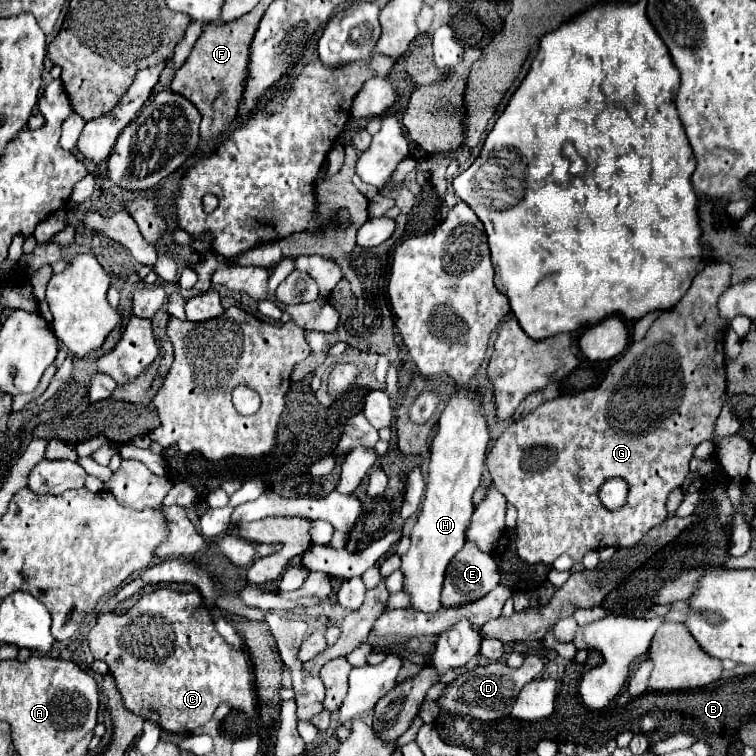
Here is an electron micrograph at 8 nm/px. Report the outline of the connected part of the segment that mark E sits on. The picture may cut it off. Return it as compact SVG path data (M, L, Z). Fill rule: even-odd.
M466 544L448 564L442 604L458 606L486 596L500 582L500 570L494 558L482 552L476 544Z

